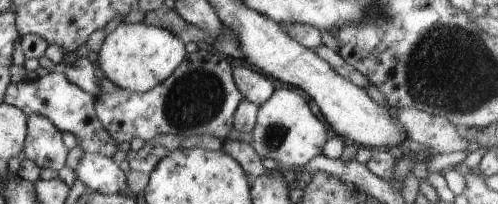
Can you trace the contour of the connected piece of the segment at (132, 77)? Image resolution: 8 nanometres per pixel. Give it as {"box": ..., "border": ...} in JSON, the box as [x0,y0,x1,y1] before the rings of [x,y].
{"box":[98,23,186,92],"border":[[[121,23],[105,36],[98,52],[98,63],[104,77],[116,87],[129,92],[145,92],[166,81],[186,59],[185,43],[172,33],[148,23]]]}

